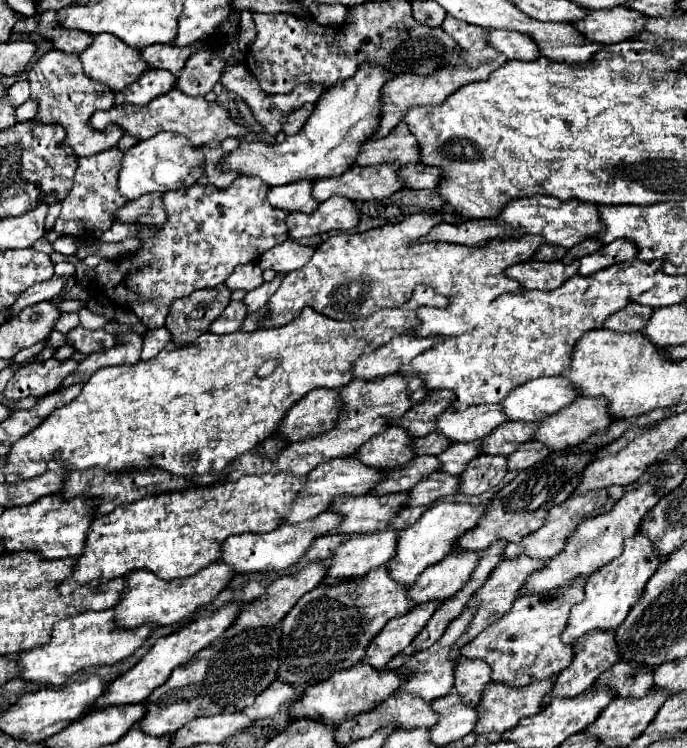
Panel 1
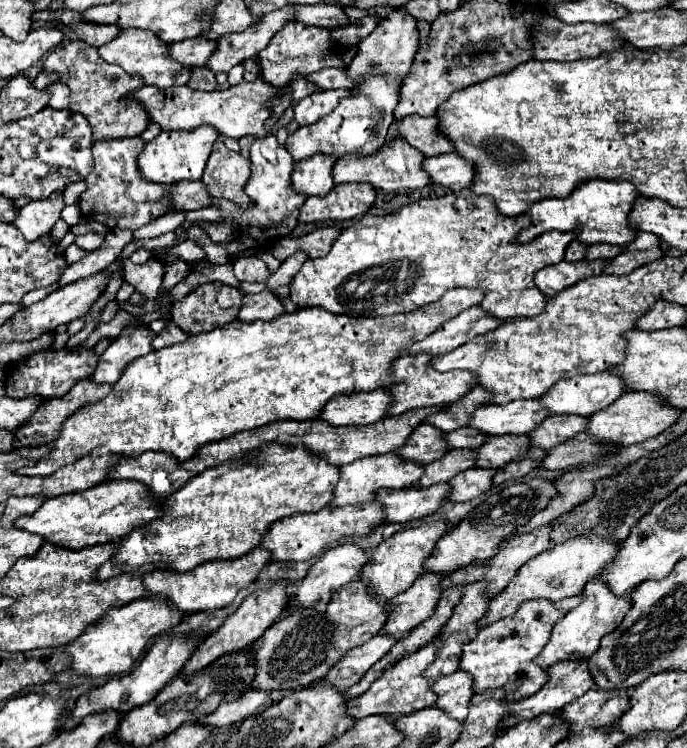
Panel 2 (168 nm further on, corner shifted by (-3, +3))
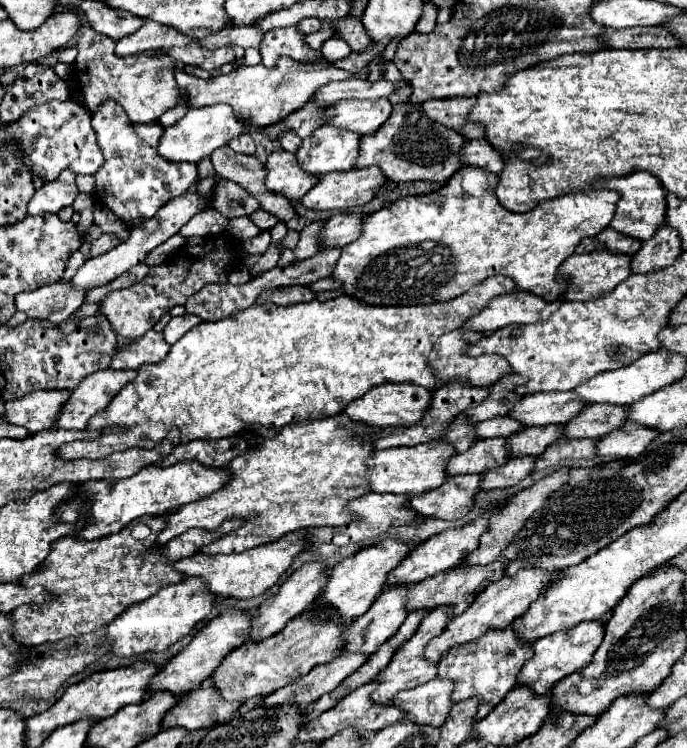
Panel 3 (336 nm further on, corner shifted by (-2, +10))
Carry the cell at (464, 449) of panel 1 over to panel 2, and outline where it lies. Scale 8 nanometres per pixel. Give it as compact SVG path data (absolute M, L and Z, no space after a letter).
M489 436L477 448L477 464L479 468L497 468L507 460L519 456L519 452L527 452L525 436Z

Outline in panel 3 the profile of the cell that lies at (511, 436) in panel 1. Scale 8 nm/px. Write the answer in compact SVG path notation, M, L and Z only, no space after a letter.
M590 405L574 421L566 423L566 437L602 437L626 423L628 409L624 405Z

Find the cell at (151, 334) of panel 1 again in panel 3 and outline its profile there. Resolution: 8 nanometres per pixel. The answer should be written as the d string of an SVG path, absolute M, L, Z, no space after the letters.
M182 315L182 317L172 317L170 319L170 323L166 325L166 329L164 329L164 339L166 339L166 343L170 343L170 345L174 345L186 331L190 331L192 327L196 327L196 325L200 325L202 323L202 319L200 317L196 317L196 315Z

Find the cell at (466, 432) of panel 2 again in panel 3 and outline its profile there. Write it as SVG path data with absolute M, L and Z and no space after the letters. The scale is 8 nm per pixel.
M494 417L494 419L486 419L482 423L476 423L474 427L476 427L476 435L480 439L486 439L486 437L510 437L510 435L526 429L526 425L522 425L514 417Z

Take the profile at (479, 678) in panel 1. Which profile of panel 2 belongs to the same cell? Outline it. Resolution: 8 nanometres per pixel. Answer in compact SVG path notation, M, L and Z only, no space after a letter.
M457 670L449 676L441 676L433 684L439 696L439 708L447 708L457 720L465 720L469 714L469 702L473 696L473 676L465 670Z

